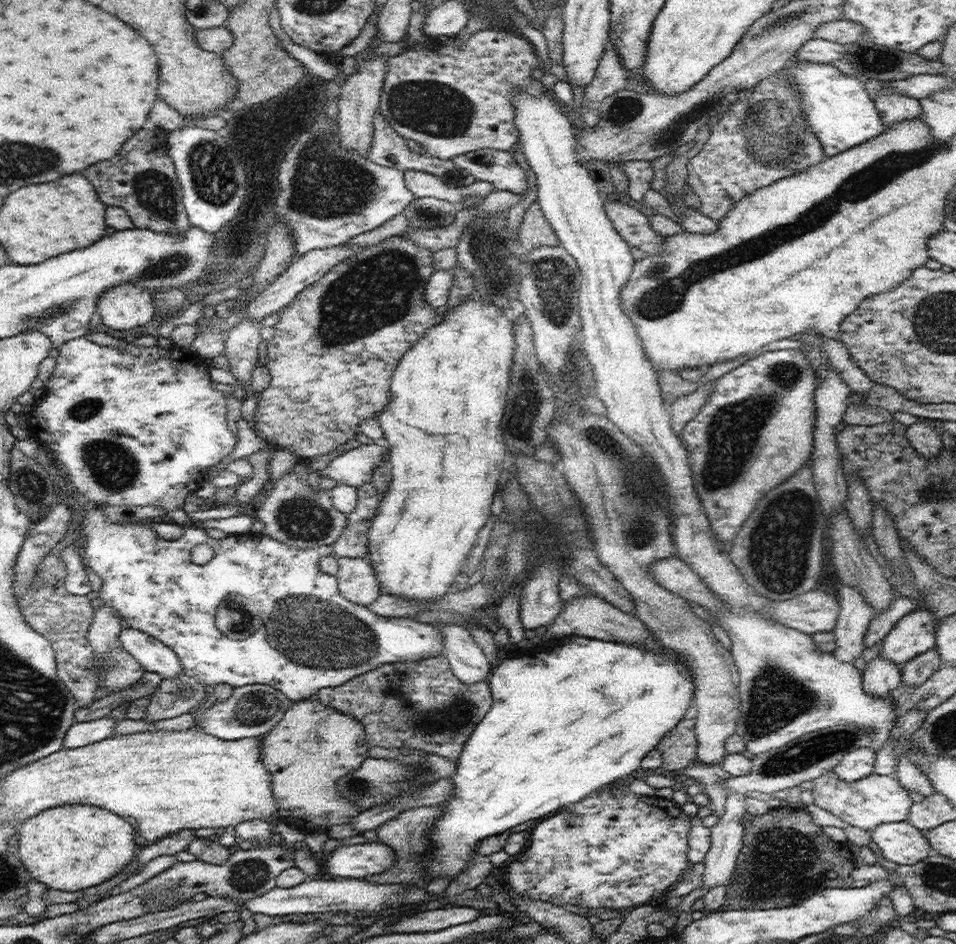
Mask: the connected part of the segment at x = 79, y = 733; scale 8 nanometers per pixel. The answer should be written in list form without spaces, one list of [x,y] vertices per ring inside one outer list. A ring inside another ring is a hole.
[[[109,716],[90,722],[75,722],[66,732],[64,746],[68,749],[82,748],[88,744],[98,743],[113,734],[117,722]]]

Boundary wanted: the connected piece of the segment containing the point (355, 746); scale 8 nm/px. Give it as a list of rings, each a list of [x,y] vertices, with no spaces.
[[[318,698],[294,701],[284,713],[284,718],[262,740],[263,763],[271,775],[271,787],[278,810],[276,817],[306,832],[327,832],[333,824],[346,824],[362,812],[359,806],[339,796],[336,781],[341,776],[358,770],[368,757],[370,747],[361,722],[353,716],[322,704]]]

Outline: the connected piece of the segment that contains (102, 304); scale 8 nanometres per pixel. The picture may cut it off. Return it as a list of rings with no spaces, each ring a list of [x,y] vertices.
[[[119,284],[99,296],[96,313],[112,330],[132,330],[156,319],[152,293],[143,286]]]

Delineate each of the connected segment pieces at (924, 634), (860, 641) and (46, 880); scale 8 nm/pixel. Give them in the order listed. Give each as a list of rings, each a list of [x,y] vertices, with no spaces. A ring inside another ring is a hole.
[[[916,609],[901,618],[883,638],[880,657],[903,666],[911,658],[934,648],[937,618],[928,609]]]
[[[852,585],[842,586],[842,590],[839,592],[840,614],[835,629],[832,630],[837,642],[837,647],[833,650],[832,654],[837,656],[838,660],[849,663],[854,663],[854,658],[860,657],[865,649],[865,636],[875,616],[875,611],[866,602],[866,598],[860,594],[860,590],[852,587]]]
[[[65,804],[44,810],[18,824],[21,861],[31,878],[48,888],[84,890],[114,878],[138,853],[134,829],[124,818],[91,804]]]

